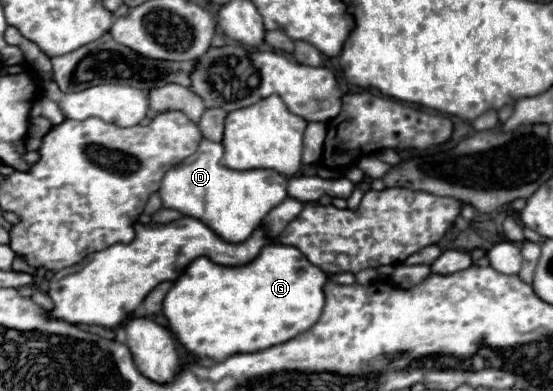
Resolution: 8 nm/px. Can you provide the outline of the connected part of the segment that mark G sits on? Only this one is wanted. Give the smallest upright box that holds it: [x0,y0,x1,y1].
[162,242,328,362]

